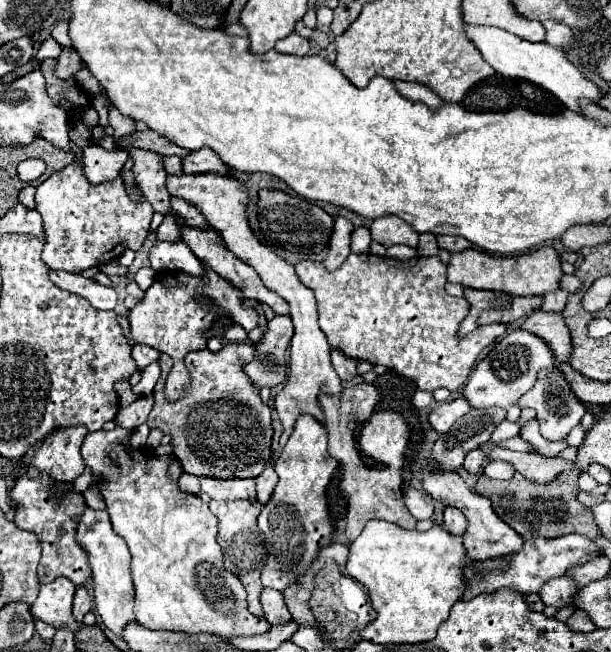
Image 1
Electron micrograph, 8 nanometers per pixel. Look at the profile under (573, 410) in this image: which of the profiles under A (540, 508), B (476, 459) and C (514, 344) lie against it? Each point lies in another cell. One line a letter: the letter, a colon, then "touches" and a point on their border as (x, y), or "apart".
A: apart
B: apart
C: touches (533, 385)

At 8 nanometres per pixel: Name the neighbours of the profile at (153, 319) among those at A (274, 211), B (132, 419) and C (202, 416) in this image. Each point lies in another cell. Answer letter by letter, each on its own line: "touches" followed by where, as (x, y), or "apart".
A: apart
B: apart
C: touches (194, 350)

